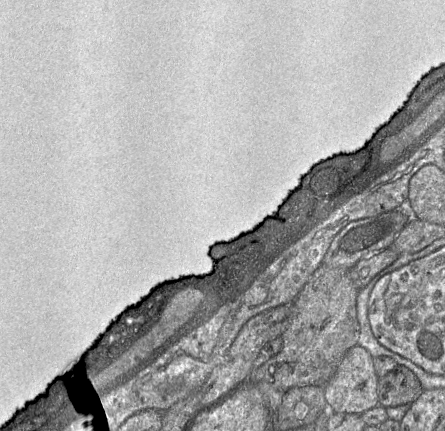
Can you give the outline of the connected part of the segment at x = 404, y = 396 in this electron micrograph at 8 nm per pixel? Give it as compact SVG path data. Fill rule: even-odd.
M397 365L378 380L379 404L385 408L411 404L423 391L416 375L401 365Z

